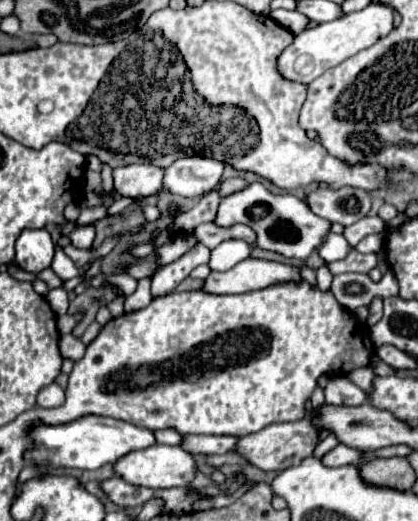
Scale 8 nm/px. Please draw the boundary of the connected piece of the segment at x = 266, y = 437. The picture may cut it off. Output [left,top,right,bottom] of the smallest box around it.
[237,417,319,471]

